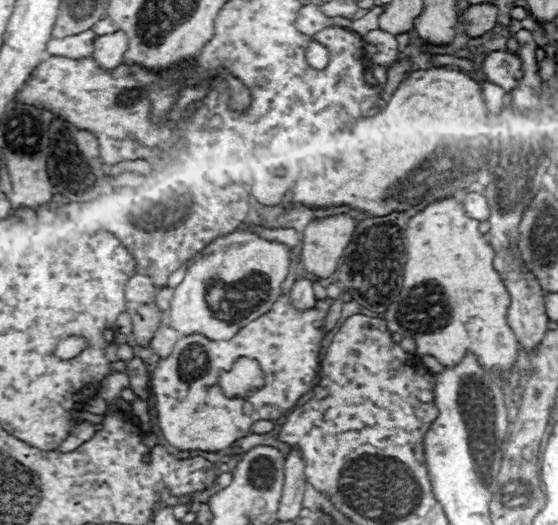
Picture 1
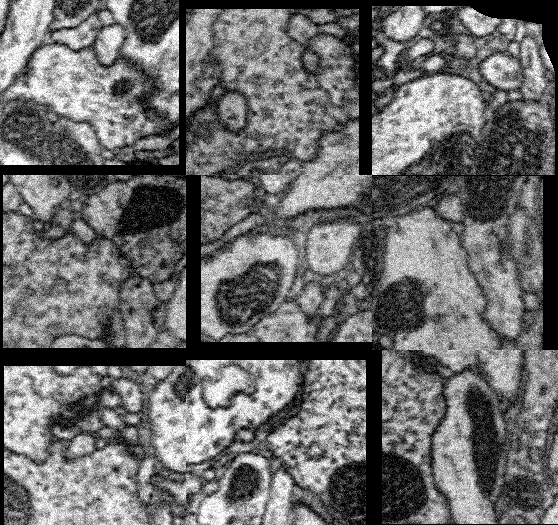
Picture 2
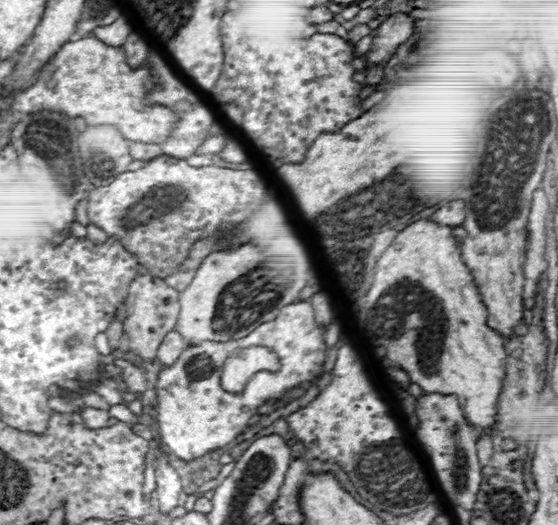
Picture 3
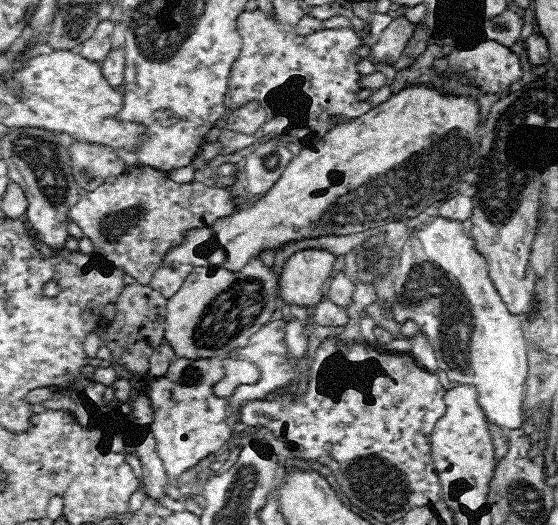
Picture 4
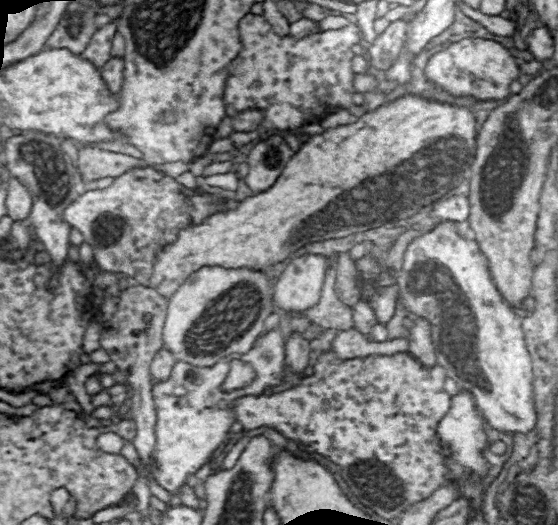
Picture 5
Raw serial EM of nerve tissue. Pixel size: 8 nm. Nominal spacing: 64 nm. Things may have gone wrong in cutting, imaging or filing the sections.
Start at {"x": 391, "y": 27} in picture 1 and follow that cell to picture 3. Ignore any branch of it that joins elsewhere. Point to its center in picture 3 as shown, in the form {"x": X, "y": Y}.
{"x": 397, "y": 29}

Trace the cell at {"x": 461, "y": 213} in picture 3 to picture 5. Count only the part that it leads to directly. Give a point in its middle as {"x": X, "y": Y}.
{"x": 458, "y": 209}

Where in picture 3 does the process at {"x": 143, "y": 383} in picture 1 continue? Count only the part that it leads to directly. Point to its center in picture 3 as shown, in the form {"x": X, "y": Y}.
{"x": 136, "y": 377}

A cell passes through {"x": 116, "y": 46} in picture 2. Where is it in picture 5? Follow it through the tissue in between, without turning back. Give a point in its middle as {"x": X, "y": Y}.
{"x": 112, "y": 73}

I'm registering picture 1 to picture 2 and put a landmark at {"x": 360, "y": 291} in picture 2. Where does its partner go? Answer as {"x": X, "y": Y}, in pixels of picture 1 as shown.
{"x": 352, "y": 297}

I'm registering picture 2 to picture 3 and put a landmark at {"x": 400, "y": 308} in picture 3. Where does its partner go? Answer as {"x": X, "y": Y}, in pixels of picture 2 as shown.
{"x": 410, "y": 294}

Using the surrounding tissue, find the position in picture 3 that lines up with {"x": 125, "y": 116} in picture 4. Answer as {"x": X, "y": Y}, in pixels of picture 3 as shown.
{"x": 145, "y": 104}

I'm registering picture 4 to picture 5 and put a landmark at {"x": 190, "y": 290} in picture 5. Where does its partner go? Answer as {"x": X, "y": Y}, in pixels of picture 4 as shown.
{"x": 190, "y": 290}

